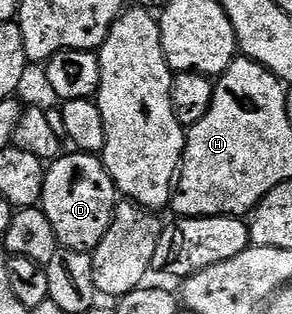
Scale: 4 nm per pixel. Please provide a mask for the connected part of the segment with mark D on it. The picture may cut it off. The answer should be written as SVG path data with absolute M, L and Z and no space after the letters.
M65 153L47 167L40 202L54 228L56 241L63 249L91 252L98 248L102 236L106 236L110 228L118 205L118 191L97 155L71 153Z

